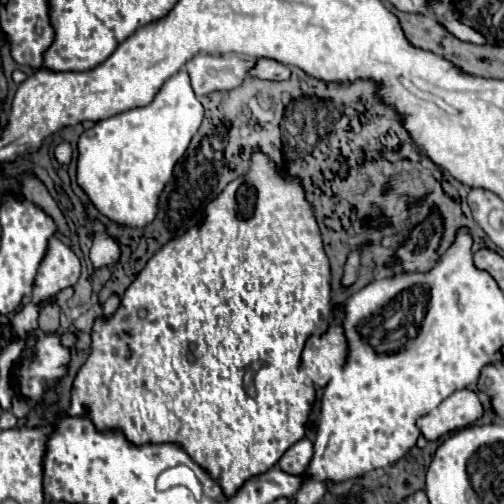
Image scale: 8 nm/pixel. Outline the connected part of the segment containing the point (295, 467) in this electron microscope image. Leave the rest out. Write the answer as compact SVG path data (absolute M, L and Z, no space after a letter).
M302 438L300 442L292 444L292 446L284 452L284 456L282 456L280 462L278 462L278 468L284 470L286 474L298 476L298 474L302 474L302 472L308 468L308 462L310 462L312 454L314 454L312 442L310 442L308 438Z

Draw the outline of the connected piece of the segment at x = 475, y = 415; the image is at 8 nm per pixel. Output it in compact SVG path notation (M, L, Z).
M464 388L464 390L450 394L438 406L436 412L418 420L418 426L420 426L422 434L426 436L426 440L438 440L440 436L444 436L448 432L474 424L476 420L482 418L482 414L484 414L484 406L482 406L478 394L470 388Z

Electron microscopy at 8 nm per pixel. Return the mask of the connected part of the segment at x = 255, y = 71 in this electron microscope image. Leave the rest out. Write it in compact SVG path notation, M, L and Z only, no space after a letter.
M260 58L252 66L250 74L256 76L256 78L264 78L264 80L286 80L290 76L290 70L288 70L288 66L276 62L276 60Z

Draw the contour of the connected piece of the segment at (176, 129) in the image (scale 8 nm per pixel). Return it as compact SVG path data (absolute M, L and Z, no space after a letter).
M180 70L162 84L162 88L158 90L158 94L148 106L132 108L122 114L110 116L106 120L98 120L94 128L86 130L78 140L78 178L76 180L80 188L88 194L96 210L120 226L142 228L150 224L152 218L156 218L158 198L166 182L172 178L172 170L176 162L184 156L192 136L196 134L202 122L202 116L204 116L204 108L194 96L188 72Z

